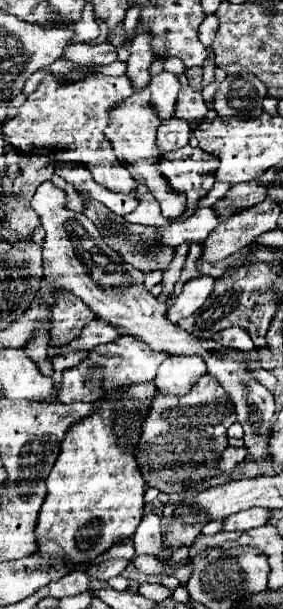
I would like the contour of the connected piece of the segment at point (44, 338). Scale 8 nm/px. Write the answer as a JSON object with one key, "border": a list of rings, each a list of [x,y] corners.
{"border":[[[44,331],[32,343],[28,343],[28,347],[24,349],[26,355],[40,367],[40,371],[44,375],[52,375],[54,373],[52,371],[52,363],[48,361],[48,355],[46,355],[46,351],[48,351],[48,339],[50,339],[50,335],[48,335],[48,331]]]}

